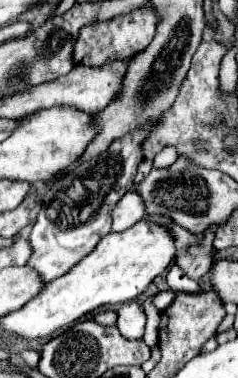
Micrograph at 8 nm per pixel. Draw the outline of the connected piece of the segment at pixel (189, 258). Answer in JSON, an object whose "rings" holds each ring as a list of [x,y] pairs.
{"rings":[[[208,229],[202,237],[204,241],[200,247],[190,247],[186,251],[176,253],[176,265],[194,281],[200,281],[210,271],[210,265],[212,265],[214,231]]]}

